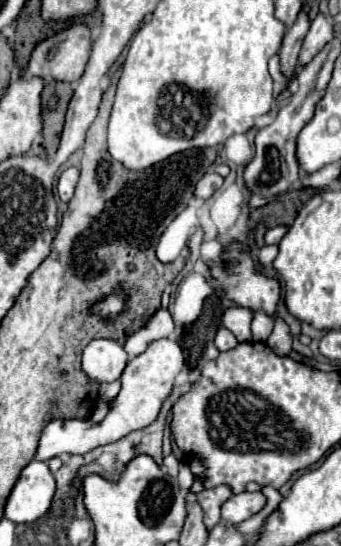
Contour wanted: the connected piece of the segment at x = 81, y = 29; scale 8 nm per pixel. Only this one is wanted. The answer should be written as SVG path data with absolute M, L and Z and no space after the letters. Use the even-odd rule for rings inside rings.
M71 25L69 29L59 31L57 35L45 39L35 47L27 65L27 73L31 77L41 77L45 81L51 77L55 81L73 83L83 75L83 69L89 59L89 49L91 49L91 29L85 25Z

